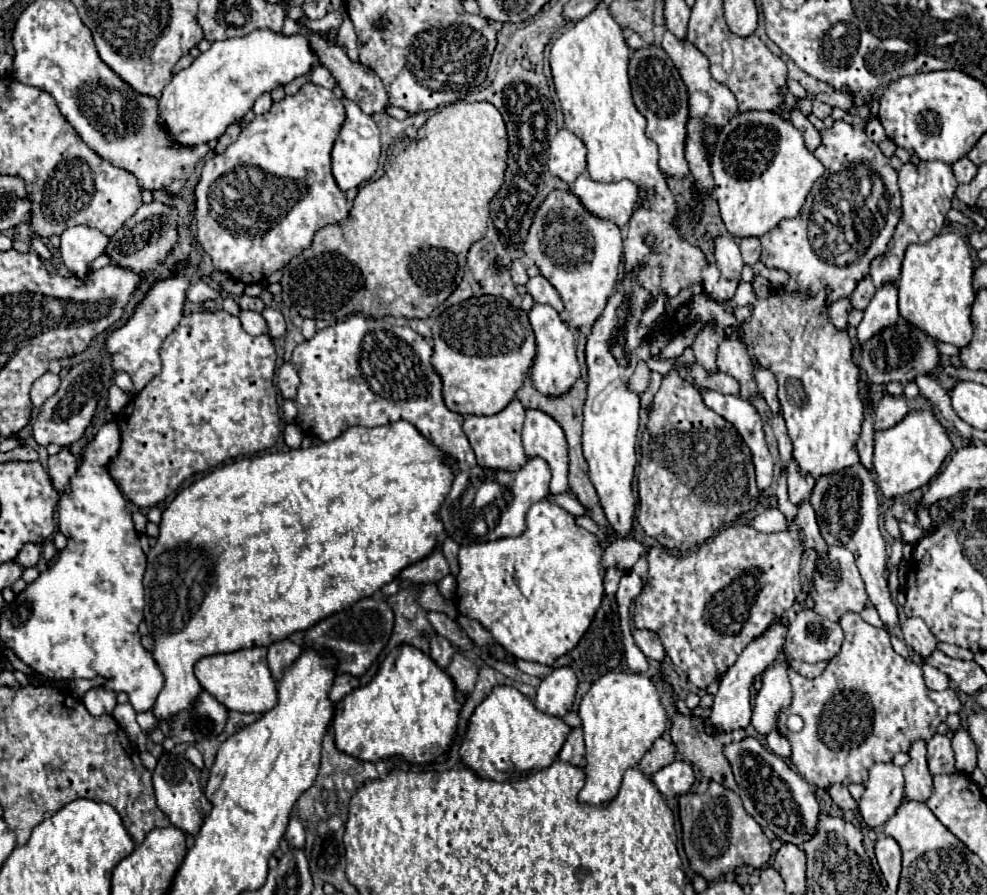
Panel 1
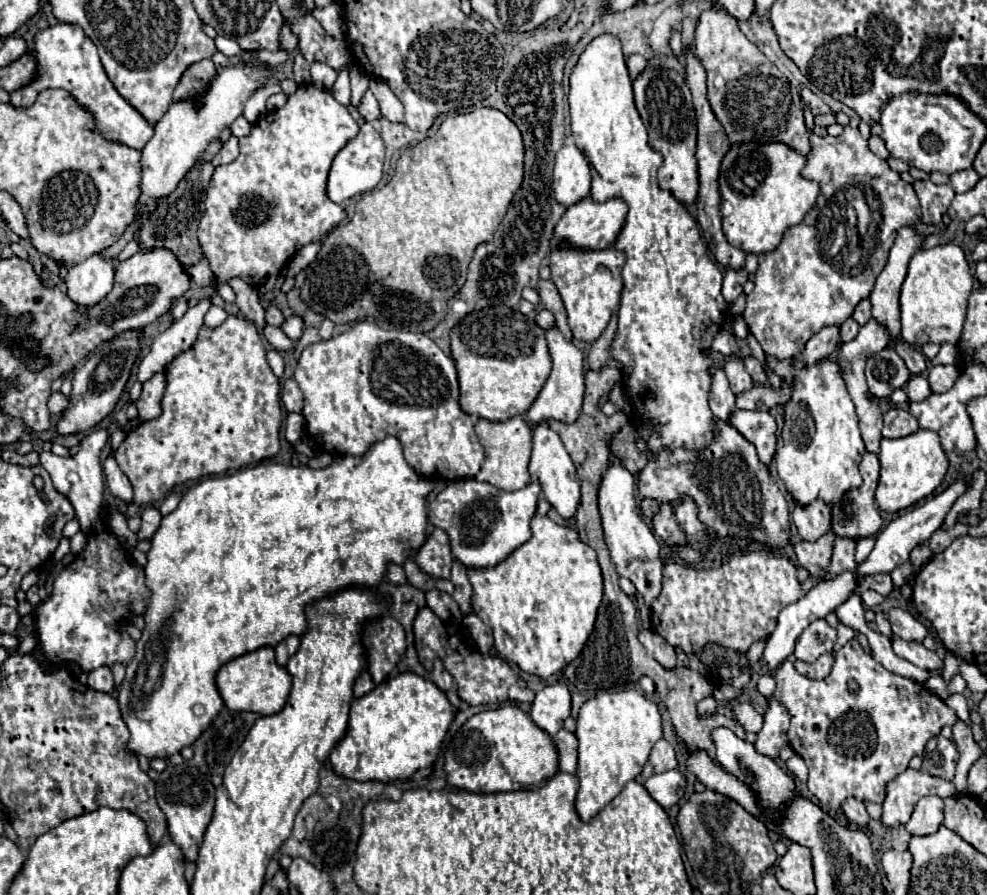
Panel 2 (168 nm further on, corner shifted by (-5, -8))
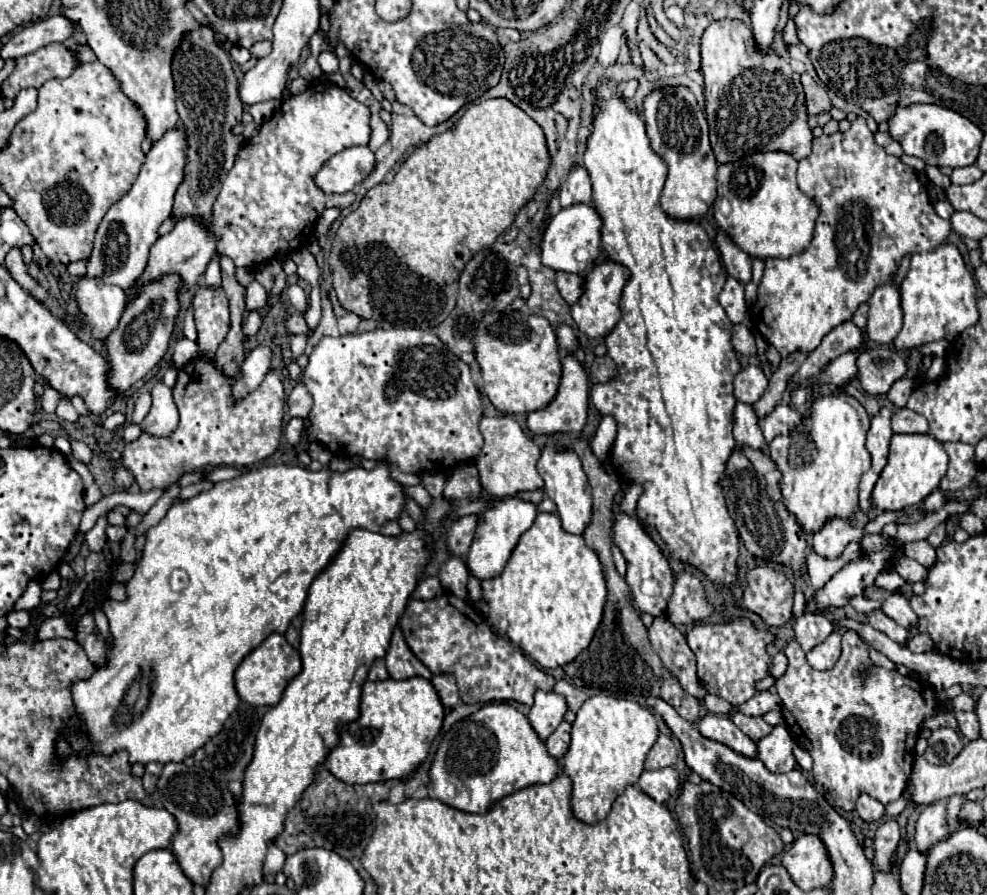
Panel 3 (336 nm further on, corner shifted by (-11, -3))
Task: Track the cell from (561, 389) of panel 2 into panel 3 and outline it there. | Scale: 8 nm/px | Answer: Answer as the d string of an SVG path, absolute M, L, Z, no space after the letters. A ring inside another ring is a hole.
M572 351L562 355L562 379L554 399L538 411L528 413L528 429L532 433L580 433L586 425L588 417L588 375L582 363L576 359Z

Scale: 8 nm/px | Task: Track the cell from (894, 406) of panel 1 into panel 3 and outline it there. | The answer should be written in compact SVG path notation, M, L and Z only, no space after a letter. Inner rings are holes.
M902 407L902 409L896 409L892 415L892 431L894 433L928 433L928 421L920 413L908 407Z

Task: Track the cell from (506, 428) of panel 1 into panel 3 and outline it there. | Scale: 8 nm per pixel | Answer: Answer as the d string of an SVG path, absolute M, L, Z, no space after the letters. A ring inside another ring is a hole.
M482 417L480 419L480 433L484 437L484 447L476 459L478 477L482 487L494 497L508 497L520 491L534 491L542 489L544 481L536 471L536 461L540 457L540 447L526 435L520 423L512 417Z

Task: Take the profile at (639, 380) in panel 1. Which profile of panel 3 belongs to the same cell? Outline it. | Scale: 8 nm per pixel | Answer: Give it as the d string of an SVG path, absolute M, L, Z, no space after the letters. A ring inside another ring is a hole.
M604 415L602 421L600 421L600 427L598 427L598 431L592 439L594 455L604 461L610 453L614 439L616 439L616 419L612 419L612 415Z

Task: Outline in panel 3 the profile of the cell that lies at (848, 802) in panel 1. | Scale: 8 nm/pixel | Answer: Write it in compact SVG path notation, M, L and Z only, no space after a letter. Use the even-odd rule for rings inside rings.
M864 793L864 795L860 795L858 801L856 801L856 813L858 813L866 823L874 823L874 821L880 821L880 819L884 817L884 805Z

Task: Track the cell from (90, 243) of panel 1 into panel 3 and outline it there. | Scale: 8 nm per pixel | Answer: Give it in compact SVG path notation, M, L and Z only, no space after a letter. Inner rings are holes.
M88 275L80 277L76 283L74 299L80 311L86 315L88 325L98 339L106 339L112 329L118 327L122 311L126 307L126 291L100 283L100 279L88 279Z

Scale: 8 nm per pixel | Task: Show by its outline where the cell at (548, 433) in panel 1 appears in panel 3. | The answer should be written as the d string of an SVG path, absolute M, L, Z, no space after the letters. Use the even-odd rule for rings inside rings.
M546 445L538 459L538 473L544 479L546 495L556 503L562 527L568 533L582 533L590 523L592 515L592 489L588 487L588 477L574 449L558 449L556 445Z

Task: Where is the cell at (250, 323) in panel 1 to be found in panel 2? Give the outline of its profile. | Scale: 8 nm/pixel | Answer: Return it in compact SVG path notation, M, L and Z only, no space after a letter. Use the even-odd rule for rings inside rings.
M266 326L262 334L264 334L264 338L272 344L274 350L278 350L278 352L294 350L294 342L292 342L280 328L276 328L276 326Z

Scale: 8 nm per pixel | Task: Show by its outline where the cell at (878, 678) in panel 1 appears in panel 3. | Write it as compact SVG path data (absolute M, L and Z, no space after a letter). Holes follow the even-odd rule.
M852 629L842 635L842 655L830 671L814 671L806 663L804 651L796 641L790 641L784 653L788 657L788 669L776 681L776 689L782 699L782 715L792 733L792 739L814 759L812 775L816 785L824 787L834 799L834 805L842 811L852 811L860 793L868 793L884 805L900 799L908 785L916 755L914 745L922 723L924 719L938 713L938 699L930 683L926 685L920 679L876 665L870 659L864 641Z

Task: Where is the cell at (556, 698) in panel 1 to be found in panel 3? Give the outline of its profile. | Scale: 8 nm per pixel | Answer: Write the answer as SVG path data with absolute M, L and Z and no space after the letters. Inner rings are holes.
M536 691L534 705L528 713L532 729L538 733L538 737L544 741L562 721L564 713L568 709L566 697L558 695L554 691Z

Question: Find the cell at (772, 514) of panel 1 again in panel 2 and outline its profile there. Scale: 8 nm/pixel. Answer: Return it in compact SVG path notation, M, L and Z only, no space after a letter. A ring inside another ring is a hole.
M828 532L826 536L822 536L814 544L810 544L806 540L794 544L794 550L796 550L796 556L798 556L798 564L808 570L810 578L818 578L820 580L820 578L826 576L836 540L838 540L838 536L834 532Z

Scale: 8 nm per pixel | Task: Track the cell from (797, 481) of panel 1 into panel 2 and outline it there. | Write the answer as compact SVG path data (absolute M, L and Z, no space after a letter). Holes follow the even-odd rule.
M816 500L810 506L796 506L792 512L792 522L796 524L800 536L808 542L816 542L820 536L830 532L832 512L830 506Z

